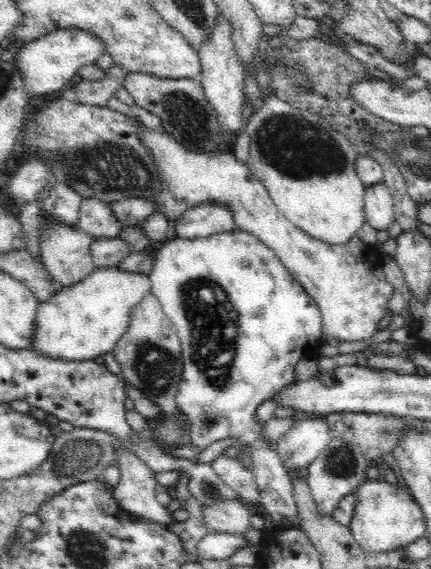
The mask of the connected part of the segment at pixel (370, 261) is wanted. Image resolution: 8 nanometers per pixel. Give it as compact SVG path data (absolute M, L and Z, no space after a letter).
M143 125L144 131L138 136L146 150L155 161L157 170L164 178L164 189L158 192L153 201L155 210L162 212L170 220L181 216L191 206L201 202L220 202L226 204L234 214L237 230L250 232L277 255L282 265L301 283L305 292L316 300L322 316L322 334L325 338L333 337L338 342L362 341L371 338L377 325L387 314L389 299L393 287L383 273L383 254L379 254L374 245L365 244L355 235L347 244L329 245L321 240L311 238L307 233L289 222L274 203L267 187L249 170L249 167L239 161L229 150L222 149L209 154L189 150L177 143L163 129L151 130Z

